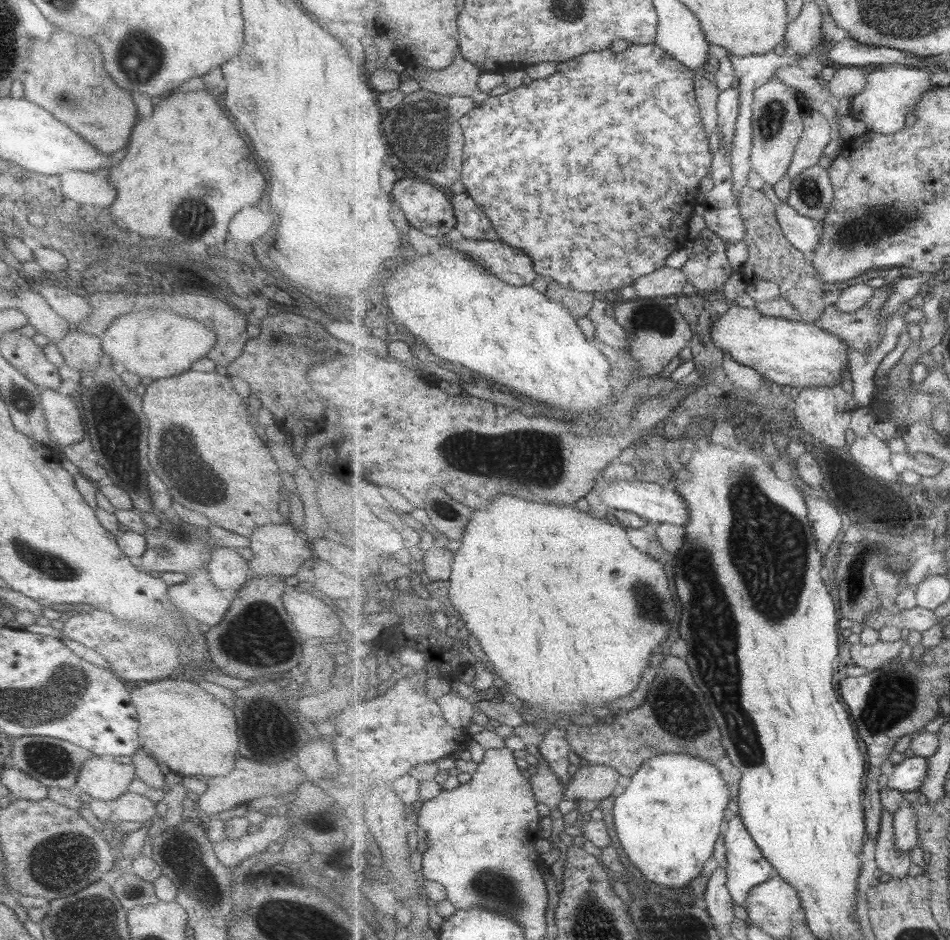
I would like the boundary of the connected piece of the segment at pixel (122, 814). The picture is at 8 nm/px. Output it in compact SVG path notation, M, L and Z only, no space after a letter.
M125 791L115 800L115 816L119 820L127 822L139 822L140 824L149 824L155 819L155 804L144 795Z

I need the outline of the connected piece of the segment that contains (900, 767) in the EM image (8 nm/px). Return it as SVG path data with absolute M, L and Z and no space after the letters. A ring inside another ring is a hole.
M914 755L895 765L893 772L884 781L901 792L916 792L925 784L929 771L930 760Z

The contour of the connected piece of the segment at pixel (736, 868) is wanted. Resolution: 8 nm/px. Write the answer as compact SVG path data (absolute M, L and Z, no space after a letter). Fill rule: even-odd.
M739 815L729 821L725 839L728 887L734 901L739 906L746 908L749 905L750 890L767 882L773 872L775 872L775 867L771 865L770 860L767 860L766 855L763 854L762 847L755 842L755 839L751 836L750 831L747 830L743 819Z

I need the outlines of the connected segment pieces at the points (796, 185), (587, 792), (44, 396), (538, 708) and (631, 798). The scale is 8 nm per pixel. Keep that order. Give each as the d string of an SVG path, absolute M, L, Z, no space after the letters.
M815 165L791 182L787 202L801 216L818 222L827 217L834 198L834 185L829 169Z
M605 764L580 767L565 789L564 799L573 801L583 799L588 803L605 800L619 786L621 775L619 769Z
M43 389L40 390L40 401L46 420L49 436L58 442L61 448L71 446L81 440L83 436L83 426L81 425L81 416L75 407L75 402L68 394L58 390Z
M499 496L483 510L475 510L464 540L455 554L450 579L451 603L463 616L474 645L484 659L494 665L495 672L505 681L509 693L514 694L529 709L544 718L552 718L557 713L565 715L563 724L568 723L569 716L585 715L587 711L599 707L610 708L612 702L637 690L645 669L650 666L653 650L669 638L669 630L677 620L677 602L671 592L670 579L665 576L667 566L640 551L630 541L625 527L610 524L605 519L595 518L587 512L580 512L575 506L537 504L519 500L515 496Z
M678 752L662 753L648 760L631 778L630 784L615 798L613 805L614 828L620 846L630 863L649 882L667 888L683 888L701 876L705 862L713 856L715 842L723 832L725 812L731 800L726 779L714 763L707 762L698 755Z

